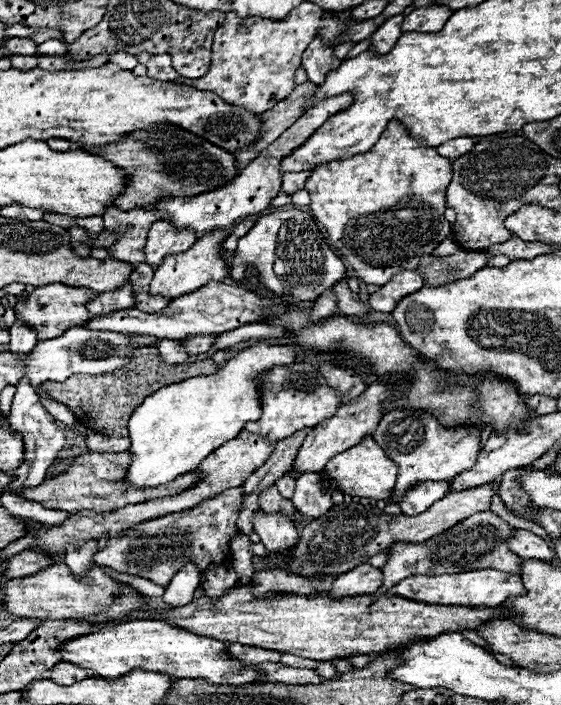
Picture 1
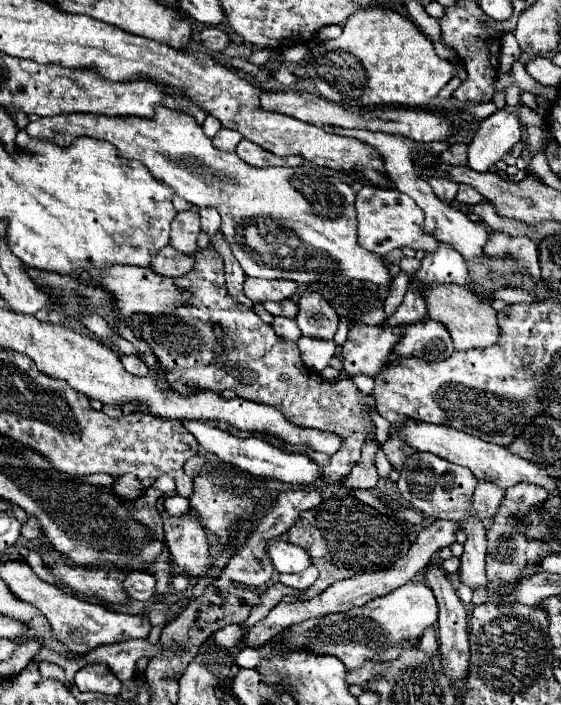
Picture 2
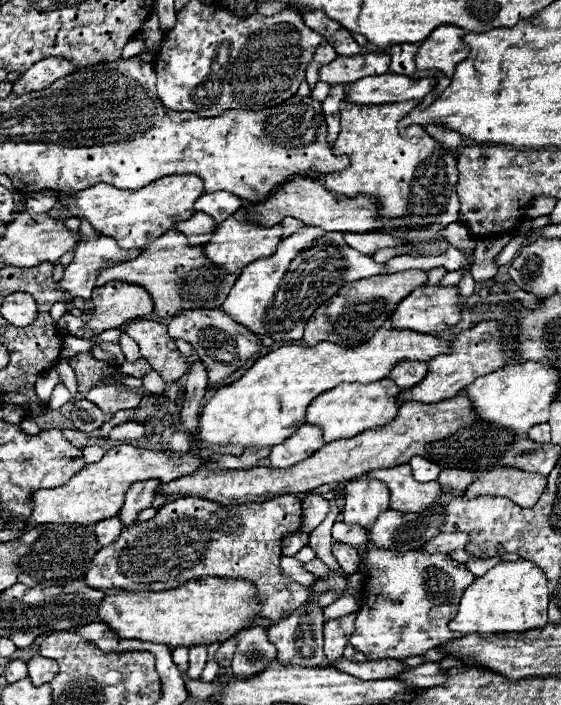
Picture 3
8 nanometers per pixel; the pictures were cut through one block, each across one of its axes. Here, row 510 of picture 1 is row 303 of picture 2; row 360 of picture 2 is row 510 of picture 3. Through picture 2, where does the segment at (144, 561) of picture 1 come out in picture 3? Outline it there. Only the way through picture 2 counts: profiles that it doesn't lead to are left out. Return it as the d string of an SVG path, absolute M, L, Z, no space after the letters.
M184 496L184 498L178 498L178 500L172 500L168 504L164 504L164 508L158 510L158 514L148 520L148 522L138 522L134 524L132 528L130 526L124 526L124 532L120 534L120 538L116 540L116 544L110 544L108 548L102 548L100 552L96 552L94 560L92 560L92 568L86 572L86 584L92 586L92 588L100 588L100 590L106 590L106 588L122 588L122 590L128 590L128 592L138 592L138 590L172 590L196 576L220 576L220 578L246 578L250 580L256 590L258 590L258 598L262 600L262 618L268 618L272 622L278 622L282 620L284 616L290 616L296 608L300 608L310 592L296 584L294 580L288 580L286 576L282 576L280 572L280 558L282 558L282 540L288 536L288 534L294 534L298 532L302 526L302 508L300 508L300 502L296 496L278 496L276 500L266 500L264 504L232 504L232 506L224 506L224 504L216 504L212 500L204 500L204 498L198 498L198 496Z

